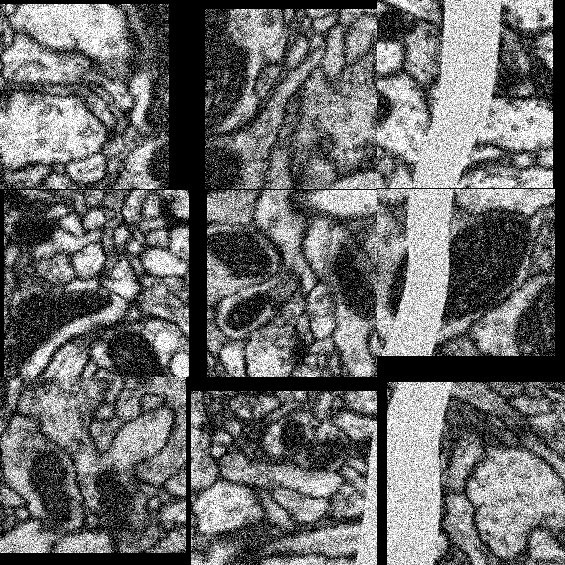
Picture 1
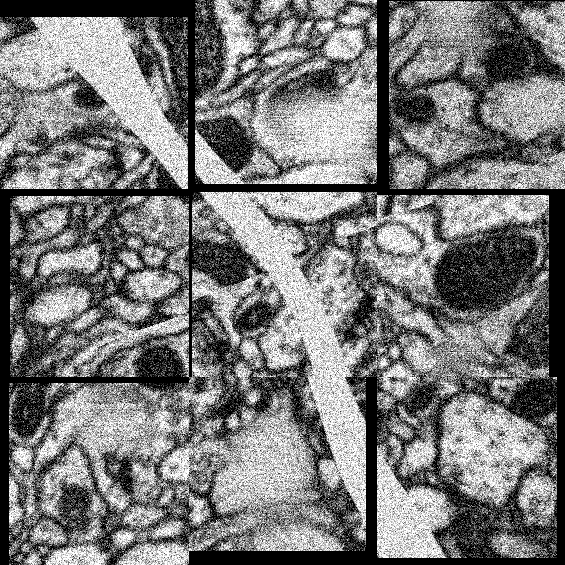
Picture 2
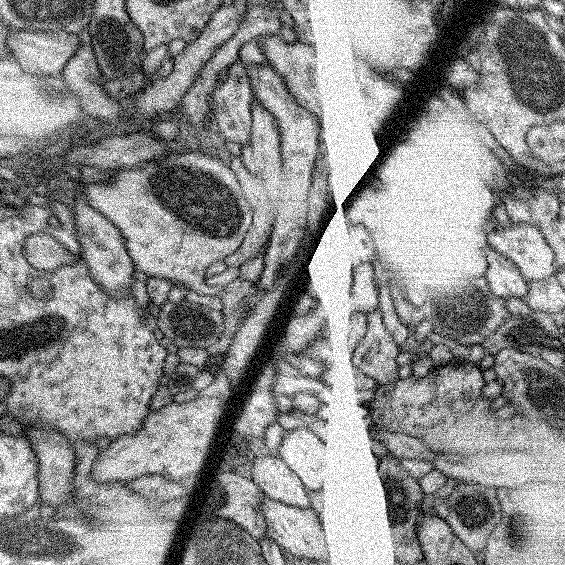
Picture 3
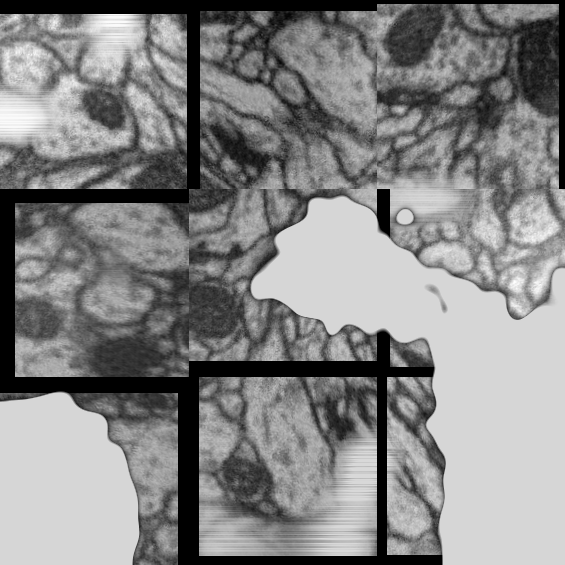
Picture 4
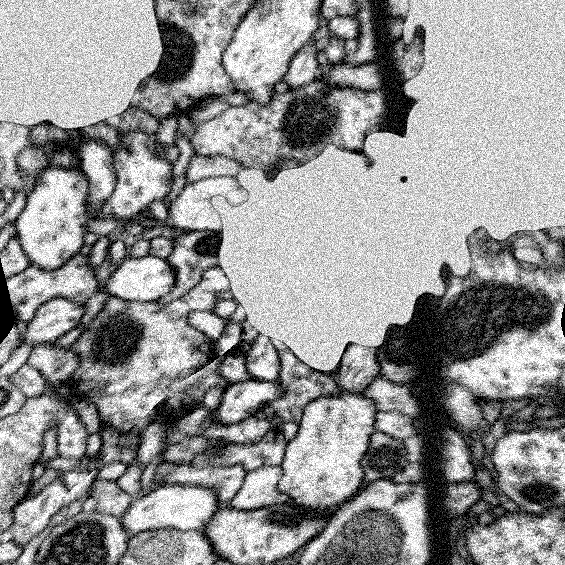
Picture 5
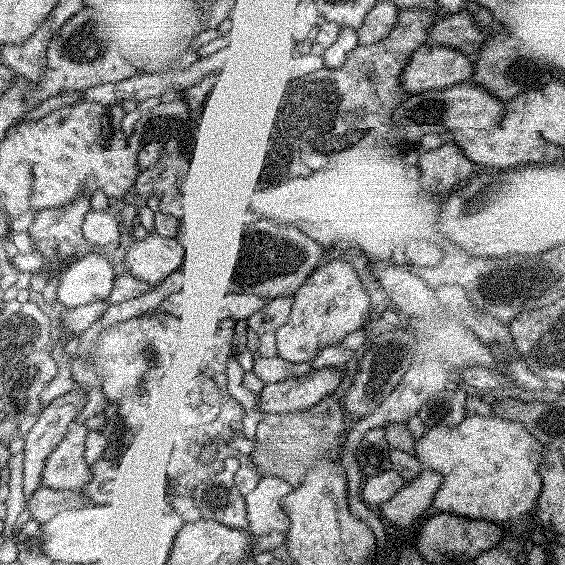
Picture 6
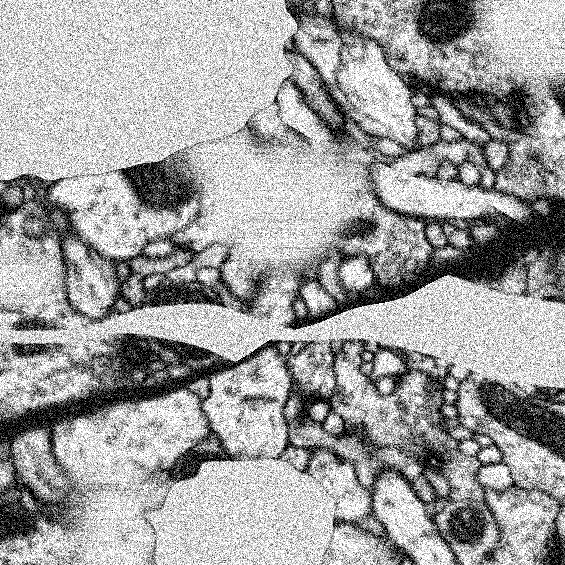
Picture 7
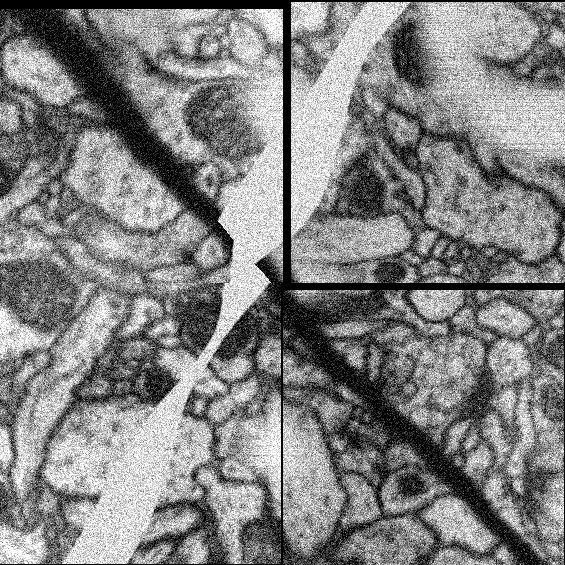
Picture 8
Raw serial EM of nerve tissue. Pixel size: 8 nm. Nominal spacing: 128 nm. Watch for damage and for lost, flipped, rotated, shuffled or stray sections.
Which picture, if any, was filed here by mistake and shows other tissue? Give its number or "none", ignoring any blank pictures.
none

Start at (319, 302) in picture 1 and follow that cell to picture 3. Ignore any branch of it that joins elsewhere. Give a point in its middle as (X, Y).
(230, 111)

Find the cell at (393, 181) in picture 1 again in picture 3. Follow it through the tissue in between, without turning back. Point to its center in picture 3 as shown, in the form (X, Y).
(81, 76)

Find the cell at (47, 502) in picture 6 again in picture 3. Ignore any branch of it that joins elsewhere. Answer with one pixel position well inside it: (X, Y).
(432, 482)

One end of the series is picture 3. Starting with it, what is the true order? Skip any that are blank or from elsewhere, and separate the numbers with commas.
3, 7, 4, 5, 8, 6, 2, 1

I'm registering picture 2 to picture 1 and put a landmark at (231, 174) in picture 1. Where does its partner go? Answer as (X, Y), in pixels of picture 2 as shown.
(238, 149)

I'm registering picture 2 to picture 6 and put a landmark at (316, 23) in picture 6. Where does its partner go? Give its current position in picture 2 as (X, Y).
(327, 8)

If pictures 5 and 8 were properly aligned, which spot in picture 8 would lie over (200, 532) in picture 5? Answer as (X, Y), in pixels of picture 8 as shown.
(412, 539)

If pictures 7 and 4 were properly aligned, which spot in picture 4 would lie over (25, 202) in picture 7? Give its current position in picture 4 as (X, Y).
(52, 215)

